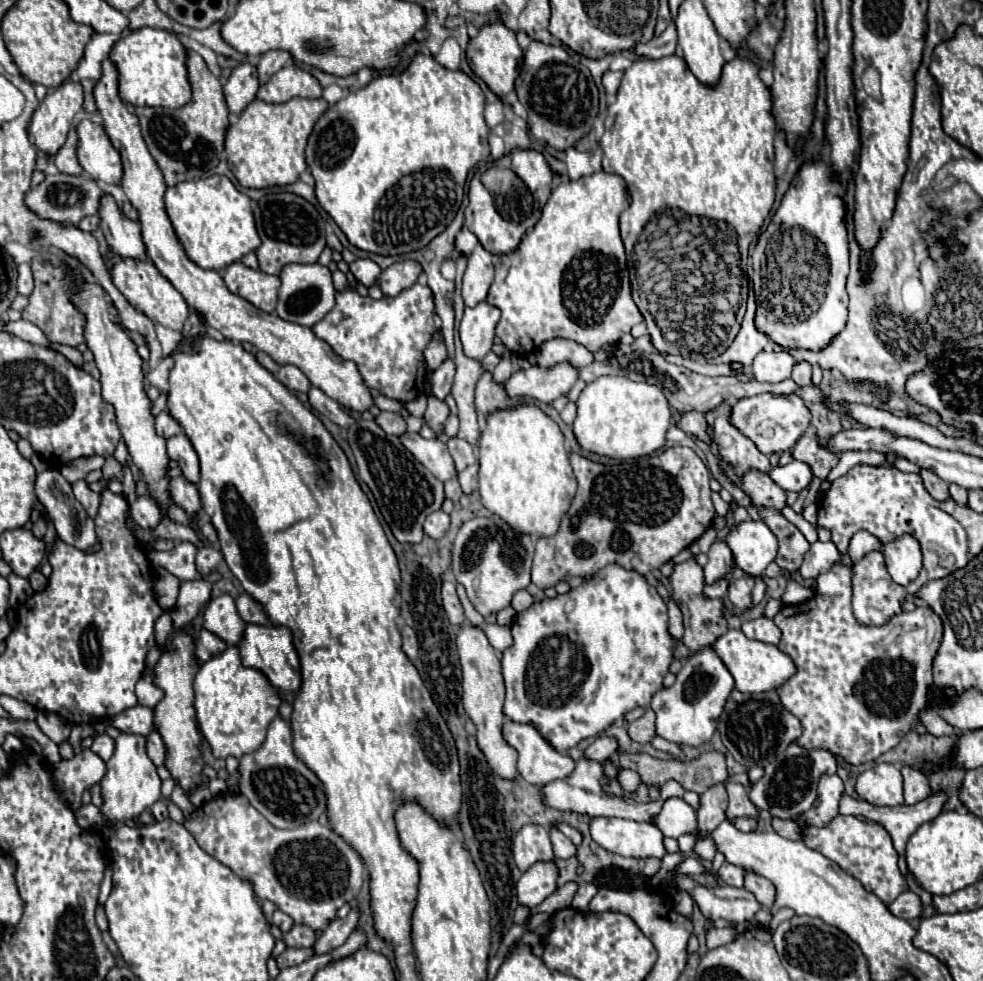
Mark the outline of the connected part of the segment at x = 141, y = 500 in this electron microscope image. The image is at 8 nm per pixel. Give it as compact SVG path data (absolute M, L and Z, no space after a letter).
M148 495L138 497L132 505L130 505L130 513L134 517L134 521L142 527L142 529L154 529L160 523L160 509L156 507L154 499L150 499Z

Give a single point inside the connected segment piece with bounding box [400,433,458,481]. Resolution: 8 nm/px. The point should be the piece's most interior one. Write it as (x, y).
(432, 453)

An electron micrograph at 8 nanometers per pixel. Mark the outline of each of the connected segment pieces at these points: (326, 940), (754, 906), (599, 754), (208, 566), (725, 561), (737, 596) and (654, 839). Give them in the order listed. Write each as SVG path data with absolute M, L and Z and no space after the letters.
M352 909L344 919L334 919L322 931L322 935L316 939L314 955L324 955L324 953L330 953L336 947L340 947L350 937L356 923L358 923L358 911L356 909Z
M686 875L676 877L676 885L678 889L688 891L692 899L698 903L702 915L712 921L726 919L732 923L744 923L750 921L754 913L760 909L760 903L746 889L736 889L728 885L700 887Z
M600 735L600 737L596 737L594 743L590 743L590 745L586 747L584 755L586 755L588 759L594 759L594 761L604 763L604 761L606 761L612 753L616 753L616 751L618 751L618 741L616 741L616 737Z
M202 547L196 553L196 569L200 573L210 573L212 569L216 569L220 561L222 561L222 553L216 551L214 547Z
M724 539L714 541L710 551L708 551L708 565L704 567L704 577L706 583L714 583L716 579L720 579L722 575L728 573L730 563L732 563L732 551L728 551L728 543L724 543Z
M744 575L740 579L736 579L734 583L730 583L728 587L728 599L734 607L738 609L750 609L752 603L752 591L754 591L756 579L752 575Z
M592 817L590 819L592 839L606 851L624 855L624 857L658 857L666 855L662 835L652 823L640 823L630 819L608 819Z

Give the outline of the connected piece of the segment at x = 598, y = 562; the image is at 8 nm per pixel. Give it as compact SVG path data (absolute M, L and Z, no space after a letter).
M670 447L662 455L614 461L612 465L590 461L578 453L570 455L570 463L578 481L578 491L572 499L570 509L560 519L560 527L552 537L540 537L536 541L536 557L532 565L532 583L540 589L554 587L568 573L578 577L590 577L608 563L618 563L626 569L634 569L648 575L652 569L662 567L682 549L690 547L708 527L714 513L710 473L700 457L688 447Z

